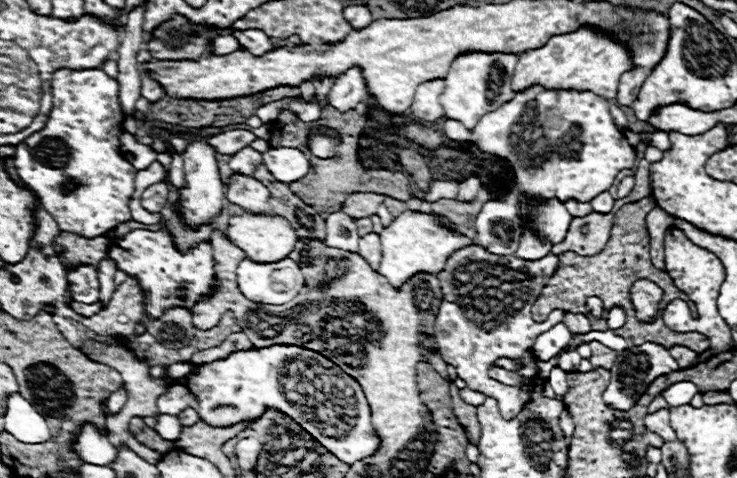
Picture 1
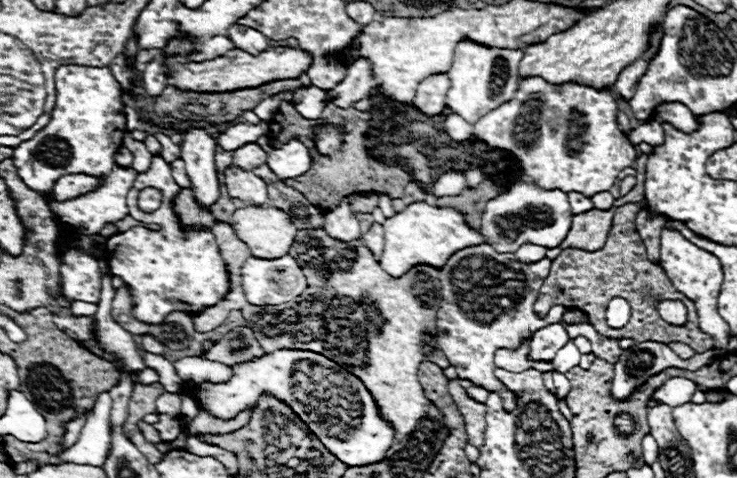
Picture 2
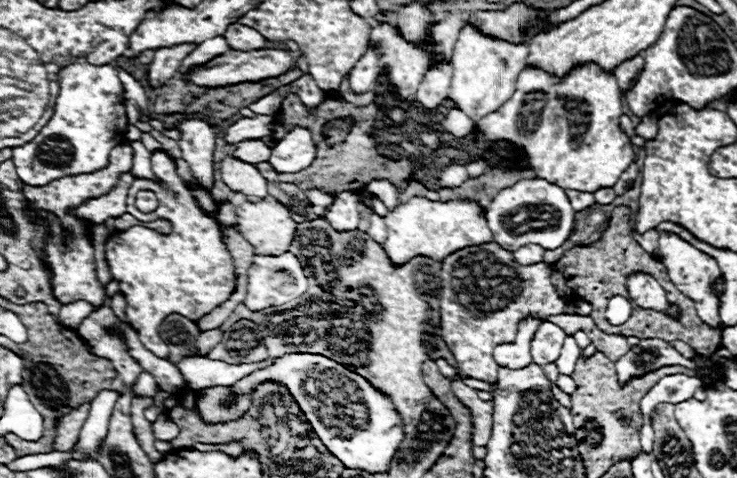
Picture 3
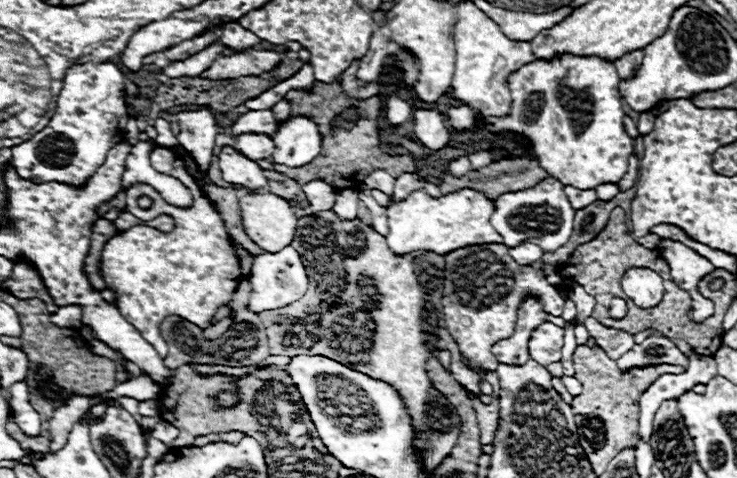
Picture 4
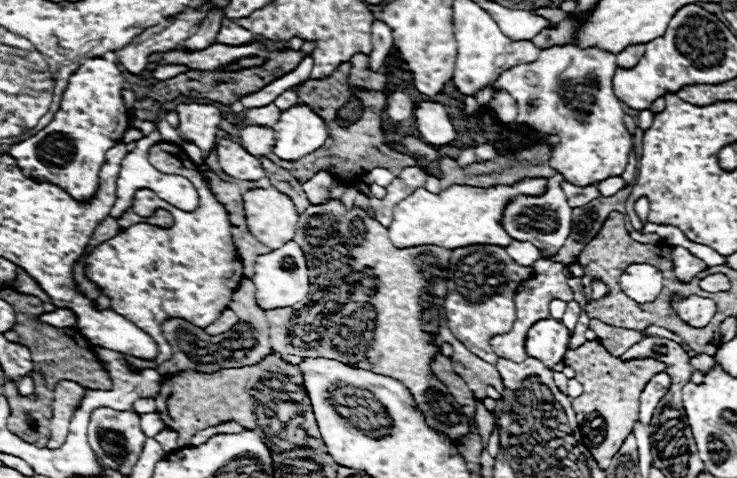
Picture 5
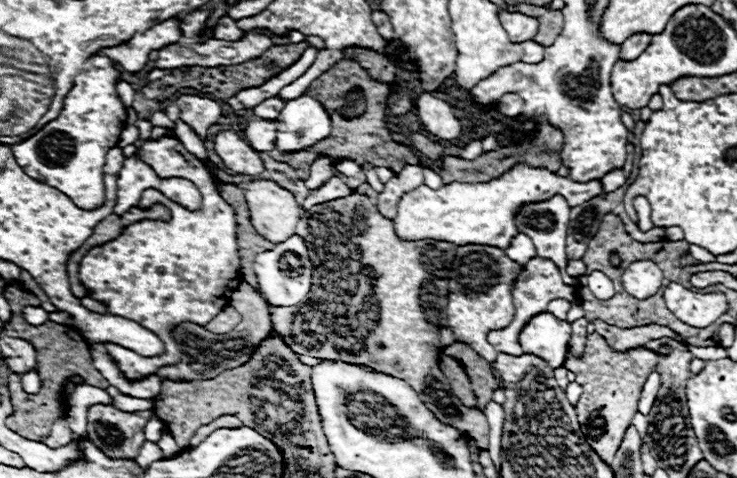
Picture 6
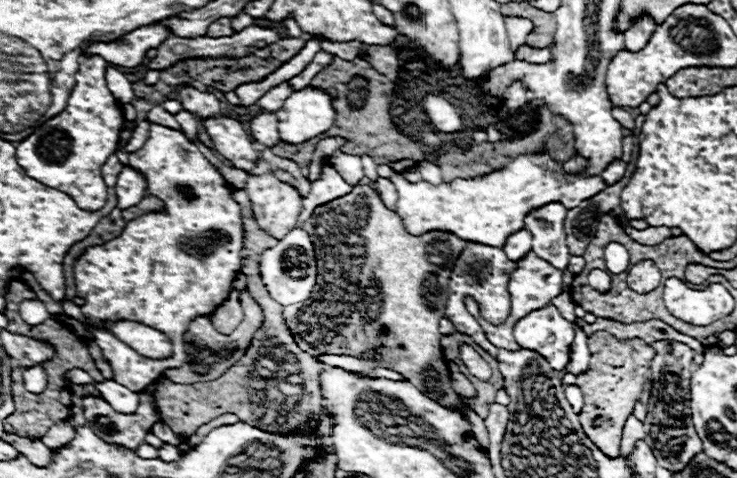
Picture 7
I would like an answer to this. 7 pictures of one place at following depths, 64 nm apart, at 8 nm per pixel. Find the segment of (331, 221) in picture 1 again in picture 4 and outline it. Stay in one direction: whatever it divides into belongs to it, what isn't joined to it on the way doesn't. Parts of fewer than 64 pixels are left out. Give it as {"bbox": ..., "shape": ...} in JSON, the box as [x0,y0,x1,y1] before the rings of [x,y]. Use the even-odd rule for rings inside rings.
{"bbox":[334,190,358,220],"shape":[[[340,190],[336,196],[336,204],[334,204],[334,214],[340,220],[348,220],[348,218],[356,218],[358,216],[358,194],[356,190]]]}

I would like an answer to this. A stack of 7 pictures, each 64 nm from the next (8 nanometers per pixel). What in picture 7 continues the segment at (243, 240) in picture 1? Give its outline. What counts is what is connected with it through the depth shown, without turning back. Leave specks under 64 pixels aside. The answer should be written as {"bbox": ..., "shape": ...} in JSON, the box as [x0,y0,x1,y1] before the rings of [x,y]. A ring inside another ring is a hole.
{"bbox":[244,174,302,240],"shape":[[[264,174],[250,176],[244,190],[252,202],[258,226],[270,236],[282,240],[292,228],[296,228],[302,198],[290,184],[280,182],[274,174]]]}

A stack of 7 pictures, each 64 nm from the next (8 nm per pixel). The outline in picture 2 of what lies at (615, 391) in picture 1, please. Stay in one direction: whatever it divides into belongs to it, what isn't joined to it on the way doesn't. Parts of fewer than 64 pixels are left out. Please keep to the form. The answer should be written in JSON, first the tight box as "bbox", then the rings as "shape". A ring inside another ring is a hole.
{"bbox":[610,342,717,400],"shape":[[[642,342],[642,344],[636,344],[628,350],[624,350],[618,358],[618,362],[614,364],[614,382],[612,382],[612,390],[610,394],[614,398],[620,398],[618,392],[624,392],[622,398],[626,400],[634,388],[638,388],[642,382],[646,382],[650,376],[666,370],[666,368],[688,368],[690,371],[700,368],[700,366],[705,366],[711,364],[717,358],[717,354],[714,350],[708,350],[704,353],[696,354],[694,358],[690,360],[680,360],[666,344],[660,344],[660,342]]]}

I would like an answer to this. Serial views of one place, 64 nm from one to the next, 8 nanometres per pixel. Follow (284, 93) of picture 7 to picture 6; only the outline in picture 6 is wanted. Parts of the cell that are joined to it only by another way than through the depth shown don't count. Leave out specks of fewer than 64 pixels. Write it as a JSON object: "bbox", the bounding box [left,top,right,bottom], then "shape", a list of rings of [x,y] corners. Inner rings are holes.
{"bbox":[254,96,284,120],"shape":[[[276,96],[276,98],[270,98],[268,102],[262,102],[260,106],[256,106],[254,116],[260,118],[260,120],[276,120],[282,108],[284,108],[284,104]]]}

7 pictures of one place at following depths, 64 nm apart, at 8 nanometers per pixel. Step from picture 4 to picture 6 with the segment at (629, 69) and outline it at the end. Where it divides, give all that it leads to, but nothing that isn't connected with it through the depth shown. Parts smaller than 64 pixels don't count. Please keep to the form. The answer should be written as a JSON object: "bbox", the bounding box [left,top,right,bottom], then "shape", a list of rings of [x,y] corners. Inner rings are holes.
{"bbox":[620,34,650,60],"shape":[[[636,34],[636,36],[628,38],[628,40],[622,44],[620,58],[622,58],[622,60],[634,60],[634,58],[638,58],[638,56],[646,50],[648,44],[650,44],[650,36],[646,36],[646,34]]]}

